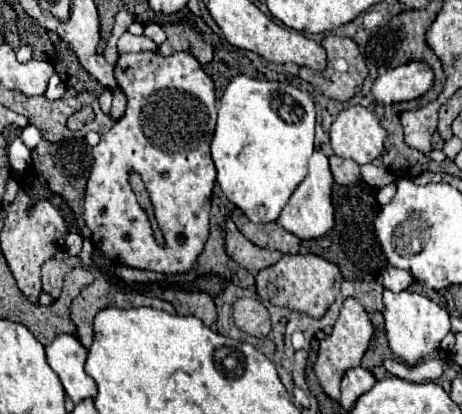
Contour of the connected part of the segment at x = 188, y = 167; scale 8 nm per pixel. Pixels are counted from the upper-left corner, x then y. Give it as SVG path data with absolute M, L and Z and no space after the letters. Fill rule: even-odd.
M157 50L119 54L115 64L115 80L119 90L123 90L127 96L127 112L107 134L101 136L101 142L93 148L93 168L85 192L85 222L91 228L93 244L117 264L165 274L189 272L209 236L209 202L215 184L215 166L209 154L217 120L215 84L193 54L173 52L163 56ZM129 170L137 172L147 186L155 206L155 218L165 234L163 250L143 250L143 208L129 186Z

